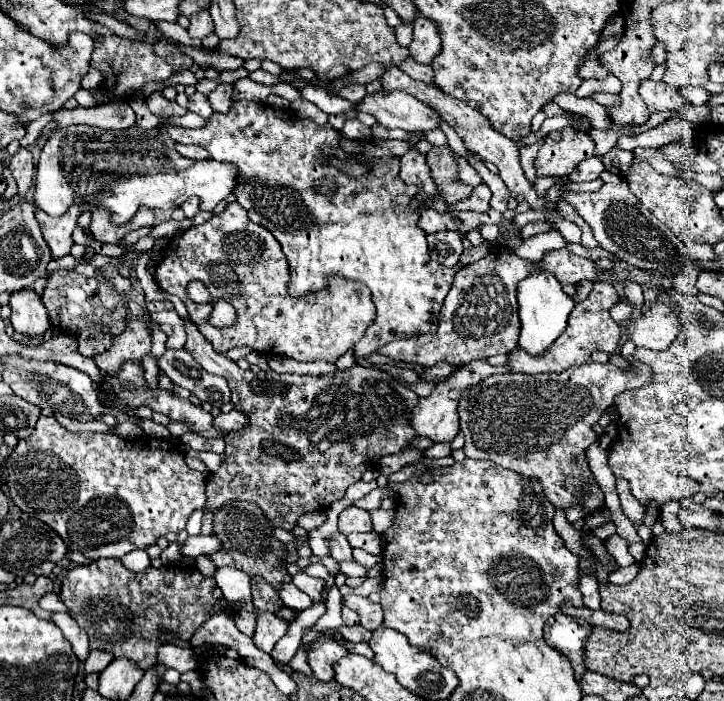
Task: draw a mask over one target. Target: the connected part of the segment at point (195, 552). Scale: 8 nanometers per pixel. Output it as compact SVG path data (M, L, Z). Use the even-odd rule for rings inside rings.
M195 535L195 537L187 537L187 541L181 545L181 555L195 559L199 555L215 553L215 549L219 549L219 547L221 547L221 543L217 541L217 537Z

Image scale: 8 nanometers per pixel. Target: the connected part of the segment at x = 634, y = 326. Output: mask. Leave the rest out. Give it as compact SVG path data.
M655 303L639 319L627 325L629 339L637 347L663 351L667 349L681 331L681 319L669 307L669 303Z

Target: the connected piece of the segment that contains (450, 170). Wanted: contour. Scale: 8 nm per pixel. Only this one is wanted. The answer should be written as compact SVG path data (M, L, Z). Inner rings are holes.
M449 145L433 147L427 153L427 163L431 167L433 179L437 181L437 189L441 191L441 197L445 197L449 203L455 203L471 195L471 187L461 183L457 177L459 173L457 155L451 151Z

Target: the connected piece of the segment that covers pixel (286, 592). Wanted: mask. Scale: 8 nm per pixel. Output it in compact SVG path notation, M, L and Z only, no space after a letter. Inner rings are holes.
M293 583L291 585L285 585L285 589L281 589L281 601L287 605L287 607L291 607L291 609L295 609L295 611L303 611L303 609L307 609L307 607L311 607L311 599L303 593L303 591L299 591Z

